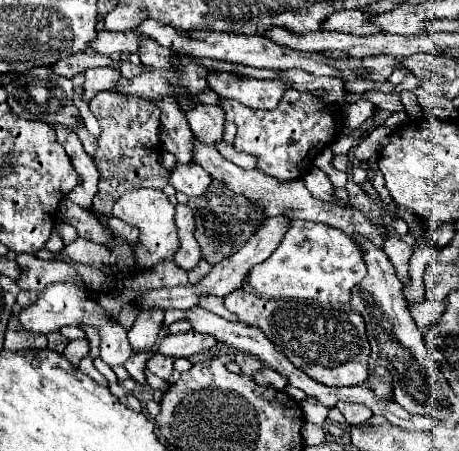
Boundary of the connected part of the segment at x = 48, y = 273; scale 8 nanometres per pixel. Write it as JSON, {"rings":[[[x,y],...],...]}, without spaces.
{"rings":[[[18,254],[16,256],[18,266],[22,268],[22,278],[18,280],[18,286],[24,290],[44,290],[52,282],[80,283],[81,279],[72,266],[64,264],[63,261],[48,262],[38,260],[30,254]]]}

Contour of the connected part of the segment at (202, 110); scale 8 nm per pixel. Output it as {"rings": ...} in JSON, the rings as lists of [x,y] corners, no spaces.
{"rings":[[[202,104],[194,114],[188,114],[188,124],[200,144],[216,146],[224,138],[224,110],[220,106]]]}

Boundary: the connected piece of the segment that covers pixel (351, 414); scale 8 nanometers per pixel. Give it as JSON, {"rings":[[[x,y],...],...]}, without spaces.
{"rings":[[[338,402],[336,408],[342,412],[342,416],[344,416],[344,420],[346,420],[348,424],[362,424],[362,422],[366,422],[366,420],[372,416],[372,412],[370,412],[366,406],[360,406],[360,404]]]}

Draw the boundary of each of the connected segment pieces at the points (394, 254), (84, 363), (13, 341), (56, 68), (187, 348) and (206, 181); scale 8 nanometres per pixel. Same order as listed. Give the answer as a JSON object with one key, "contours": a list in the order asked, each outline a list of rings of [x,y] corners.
{"contours":[[[[386,234],[384,252],[386,252],[386,256],[390,258],[390,262],[394,266],[398,280],[402,282],[404,288],[408,288],[410,286],[410,274],[408,274],[410,264],[408,264],[408,260],[410,260],[410,256],[414,252],[412,246],[408,246],[406,242],[400,242],[400,238],[394,238],[392,234]]],[[[84,356],[82,360],[80,360],[80,364],[78,364],[78,370],[82,370],[84,374],[88,374],[94,382],[98,382],[98,384],[102,384],[102,386],[108,386],[108,380],[94,368],[94,364],[92,364],[92,358],[90,356]]],[[[14,314],[8,322],[8,328],[6,328],[6,342],[4,342],[4,348],[10,350],[10,352],[18,352],[18,350],[40,350],[40,348],[46,348],[48,340],[46,336],[36,336],[36,334],[26,334],[26,330],[22,330],[22,326],[18,326],[18,322],[14,322]]],[[[80,52],[80,54],[76,54],[76,56],[68,56],[66,60],[58,60],[54,66],[50,66],[50,70],[56,72],[58,76],[72,78],[74,74],[84,72],[86,68],[106,67],[112,64],[120,66],[122,61],[115,61],[110,57],[100,56],[99,54],[92,54],[90,52]]],[[[194,330],[184,334],[168,334],[162,338],[158,346],[158,354],[170,356],[170,358],[190,358],[192,354],[204,352],[214,348],[218,342],[210,338],[208,334],[198,334]]],[[[176,164],[170,170],[168,182],[176,188],[176,192],[184,192],[186,196],[202,196],[206,194],[212,180],[208,178],[206,170],[202,170],[202,166],[198,164],[190,164],[190,166]]]]}

